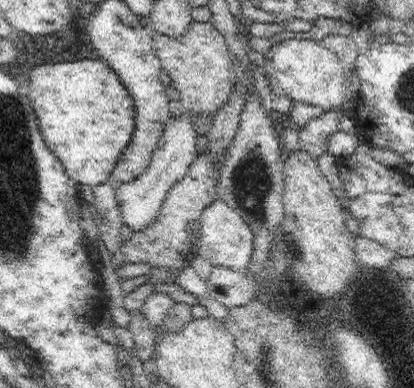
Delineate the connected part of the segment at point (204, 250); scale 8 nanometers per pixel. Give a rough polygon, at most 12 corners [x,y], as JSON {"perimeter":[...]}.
{"perimeter":[[223,200],[200,217],[200,260],[254,268],[256,233]]}

